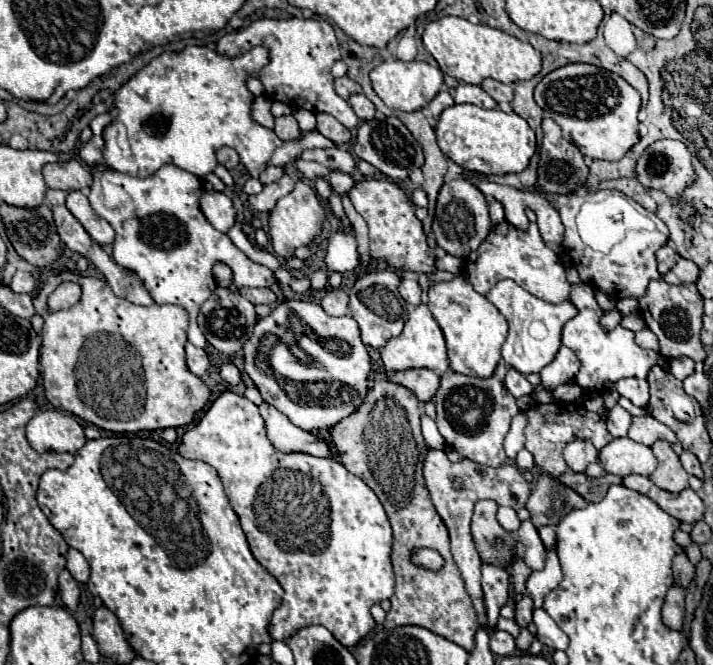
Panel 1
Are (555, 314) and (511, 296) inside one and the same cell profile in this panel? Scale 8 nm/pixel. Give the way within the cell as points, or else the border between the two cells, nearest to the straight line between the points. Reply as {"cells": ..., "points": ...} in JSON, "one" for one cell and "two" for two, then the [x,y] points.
{"cells":"one","points":[[531,314]]}

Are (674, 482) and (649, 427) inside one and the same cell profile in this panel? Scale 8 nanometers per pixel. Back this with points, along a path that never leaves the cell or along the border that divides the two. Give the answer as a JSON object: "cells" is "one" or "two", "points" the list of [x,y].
{"cells":"two","points":[[651,447],[656,441],[664,440],[672,446],[672,449],[679,456]]}

